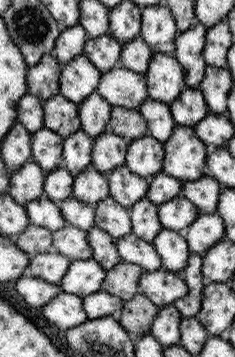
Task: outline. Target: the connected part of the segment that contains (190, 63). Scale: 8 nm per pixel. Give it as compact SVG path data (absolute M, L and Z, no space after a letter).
M195 19L187 29L177 33L174 39L173 57L183 69L184 84L192 89L196 89L201 83L206 67L201 58L205 31L206 28Z

